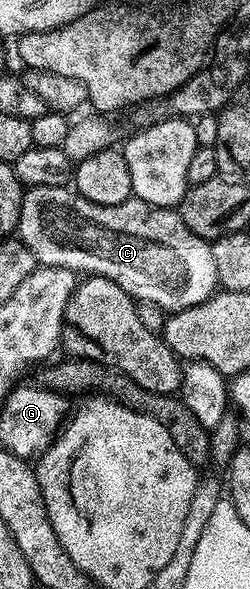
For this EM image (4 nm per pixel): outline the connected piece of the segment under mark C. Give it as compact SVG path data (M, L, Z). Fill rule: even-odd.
M68 187L25 188L24 198L20 201L18 237L19 240L23 241L27 249L36 256L37 262L39 262L41 266L53 265L59 269L75 269L77 274L80 275L105 277L114 283L118 283L118 287L125 289L136 301L158 303L158 307L162 307L165 311L194 307L195 304L200 304L208 297L215 294L218 289L211 244L203 241L198 235L194 235L194 231L190 231L190 227L186 227L186 223L182 223L179 212L173 211L168 207L147 205L146 202L139 199L129 199L122 202L121 205L99 205L98 203L90 203L85 197L80 196L79 193Z

